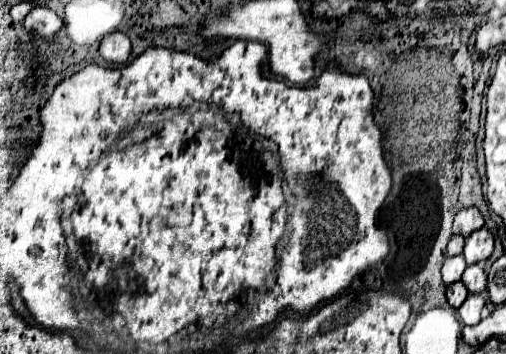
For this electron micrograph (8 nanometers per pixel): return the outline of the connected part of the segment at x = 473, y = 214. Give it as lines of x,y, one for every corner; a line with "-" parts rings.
470,207
470,209
462,209
454,217
452,233
468,237
472,231
478,231
480,227
484,227
484,219
482,219
482,215
480,215
480,211
476,207

